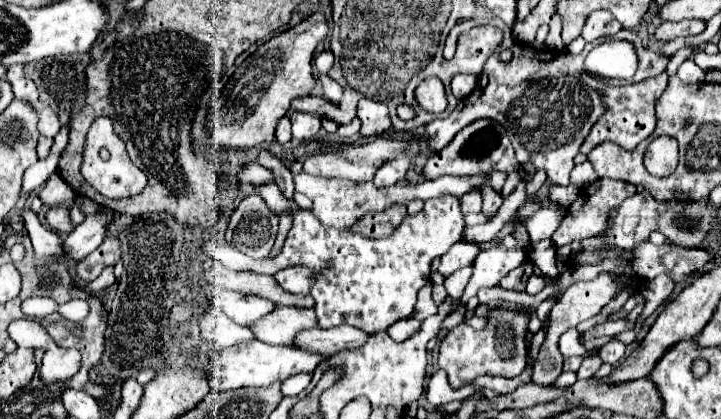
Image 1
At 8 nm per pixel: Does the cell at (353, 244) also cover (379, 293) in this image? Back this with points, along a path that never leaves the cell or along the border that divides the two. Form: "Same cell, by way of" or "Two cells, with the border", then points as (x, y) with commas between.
Same cell, by way of (365, 268)

